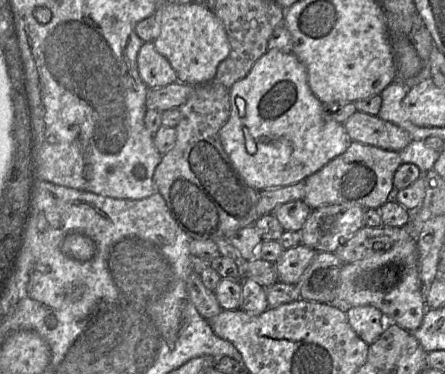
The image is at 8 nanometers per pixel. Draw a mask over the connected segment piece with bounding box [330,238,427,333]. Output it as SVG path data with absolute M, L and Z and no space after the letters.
M409 238L397 241L381 254L344 263L335 290L335 298L330 304L345 311L354 306L374 306L391 317L399 327L413 333L421 325L427 310L417 262L417 241Z

